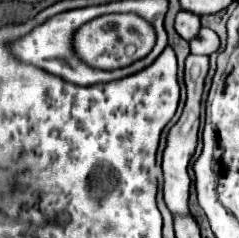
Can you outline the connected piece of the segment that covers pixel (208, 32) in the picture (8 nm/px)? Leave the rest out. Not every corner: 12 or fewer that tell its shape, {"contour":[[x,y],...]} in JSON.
{"contour":[[211,28],[191,40],[191,54],[211,56],[221,46]]}

